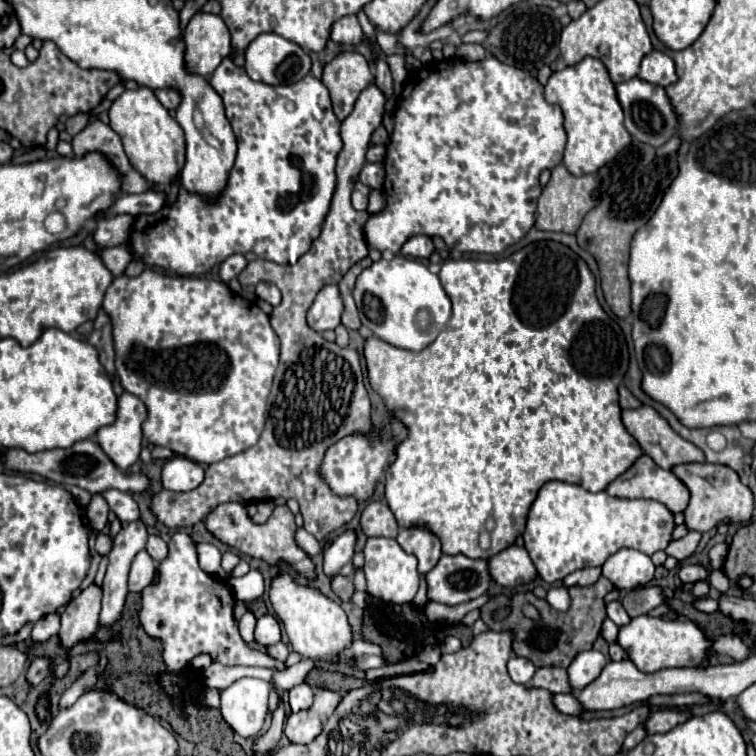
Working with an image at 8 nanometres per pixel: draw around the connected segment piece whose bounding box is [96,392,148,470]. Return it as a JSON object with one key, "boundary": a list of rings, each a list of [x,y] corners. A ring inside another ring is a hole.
{"boundary":[[[124,392],[118,398],[116,422],[96,432],[100,448],[110,456],[110,460],[114,460],[118,468],[126,470],[138,460],[142,444],[142,424],[146,418],[146,404],[138,396]]]}

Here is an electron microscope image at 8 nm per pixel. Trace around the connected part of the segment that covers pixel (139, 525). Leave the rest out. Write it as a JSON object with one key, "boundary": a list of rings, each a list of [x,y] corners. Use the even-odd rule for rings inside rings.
{"boundary":[[[134,520],[134,522],[126,524],[114,538],[108,570],[106,570],[106,576],[102,582],[104,598],[102,598],[100,624],[112,626],[112,622],[120,618],[124,600],[128,594],[126,582],[128,582],[130,562],[146,546],[146,538],[148,538],[148,530],[142,520]]]}

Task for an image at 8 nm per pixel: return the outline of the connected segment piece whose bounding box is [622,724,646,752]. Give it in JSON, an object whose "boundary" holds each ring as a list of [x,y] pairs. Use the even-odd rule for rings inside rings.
{"boundary":[[[640,724],[636,730],[632,730],[630,732],[630,736],[626,736],[626,740],[624,740],[624,752],[628,752],[630,748],[634,748],[634,744],[638,744],[638,742],[642,742],[644,740],[644,736],[646,736],[646,726],[644,724]]]}

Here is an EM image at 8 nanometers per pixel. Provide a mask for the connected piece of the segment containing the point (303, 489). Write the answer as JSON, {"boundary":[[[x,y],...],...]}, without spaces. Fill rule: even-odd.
{"boundary":[[[372,82],[358,96],[354,110],[346,120],[342,120],[342,142],[344,148],[338,154],[336,164],[336,192],[332,198],[330,212],[324,220],[322,234],[314,240],[310,252],[306,252],[298,264],[280,266],[268,260],[252,260],[240,272],[238,282],[274,282],[282,292],[282,302],[272,310],[272,328],[282,342],[280,366],[274,376],[272,392],[268,396],[268,418],[266,428],[252,448],[214,462],[206,468],[204,482],[192,492],[172,492],[162,490],[152,498],[152,510],[156,518],[168,528],[184,528],[202,522],[210,508],[220,502],[240,502],[248,504],[254,500],[274,500],[274,498],[294,498],[300,504],[300,514],[304,518],[304,528],[316,538],[324,540],[330,532],[348,524],[358,502],[350,498],[338,498],[322,484],[318,476],[318,464],[322,462],[322,452],[334,440],[350,432],[370,430],[370,400],[364,388],[360,354],[354,348],[340,348],[334,342],[326,342],[320,332],[312,330],[306,322],[306,312],[314,302],[316,294],[324,284],[338,284],[342,276],[362,258],[368,256],[368,246],[364,240],[364,224],[368,212],[356,212],[350,204],[350,194],[358,172],[366,164],[366,152],[374,130],[382,124],[386,94]]]}

